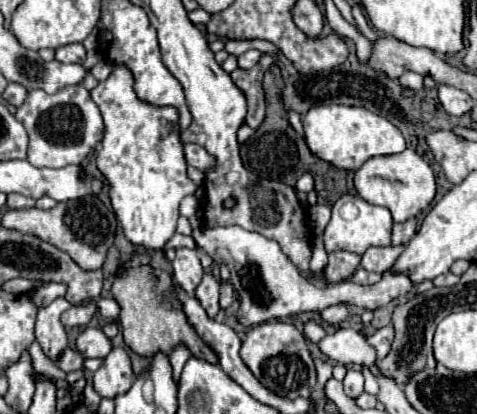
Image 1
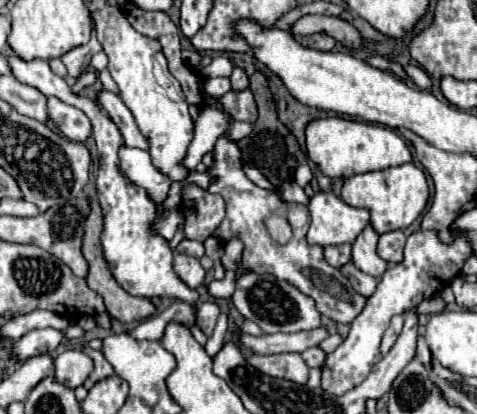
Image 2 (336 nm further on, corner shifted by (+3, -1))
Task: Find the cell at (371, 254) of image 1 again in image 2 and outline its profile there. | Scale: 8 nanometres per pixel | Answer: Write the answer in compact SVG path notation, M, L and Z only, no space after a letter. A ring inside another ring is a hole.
M367 225L359 237L353 243L353 251L351 251L351 263L361 269L367 275L373 275L375 279L379 279L385 271L387 271L387 263L377 255L377 239L379 235L375 233L375 229L371 225Z

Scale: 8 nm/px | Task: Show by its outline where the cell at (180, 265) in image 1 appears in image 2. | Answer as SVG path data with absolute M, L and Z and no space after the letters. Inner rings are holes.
M183 253L173 255L173 269L185 281L185 285L191 289L197 289L205 279L205 269L201 267L199 259L183 255Z

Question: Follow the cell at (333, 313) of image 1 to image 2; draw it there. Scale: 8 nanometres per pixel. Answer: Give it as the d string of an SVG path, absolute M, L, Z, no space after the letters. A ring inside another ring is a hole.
M325 327L313 329L313 331L299 331L299 333L273 333L273 335L247 335L247 333L239 333L239 345L251 349L253 353L259 355L275 355L275 353L303 353L309 347L319 345L329 333L325 331Z

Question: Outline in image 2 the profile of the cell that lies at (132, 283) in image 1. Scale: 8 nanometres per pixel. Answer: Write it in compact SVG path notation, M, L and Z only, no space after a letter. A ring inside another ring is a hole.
M91 199L89 201L89 215L87 215L87 221L85 221L85 235L83 235L83 257L85 261L89 263L89 281L87 285L99 293L105 301L105 307L107 307L107 313L113 317L113 319L119 319L123 323L135 323L135 321L141 321L145 317L149 317L155 307L149 299L143 299L143 297L133 297L129 295L117 281L115 277L111 275L109 267L107 267L107 261L103 259L103 249L101 249L101 243L99 243L99 235L103 231L103 215L101 215L101 207L97 203L97 199Z

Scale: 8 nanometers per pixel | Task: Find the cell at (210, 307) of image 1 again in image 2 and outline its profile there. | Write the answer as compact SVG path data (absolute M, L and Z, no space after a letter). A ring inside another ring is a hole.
M213 301L201 303L197 307L197 323L195 325L209 337L213 333L213 329L215 329L217 317L219 317L219 307Z

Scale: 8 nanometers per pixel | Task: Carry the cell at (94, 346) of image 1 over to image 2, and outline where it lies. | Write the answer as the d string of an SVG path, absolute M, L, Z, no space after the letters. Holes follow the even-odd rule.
M81 349L63 351L55 357L55 379L69 389L75 389L85 383L93 369L93 361Z

